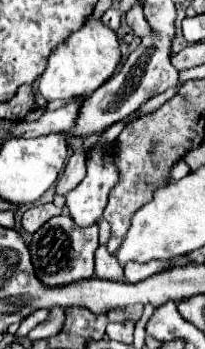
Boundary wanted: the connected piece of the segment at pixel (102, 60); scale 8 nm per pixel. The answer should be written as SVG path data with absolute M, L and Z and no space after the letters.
M90 19L74 31L68 39L64 39L48 59L48 67L40 77L40 93L46 101L54 99L74 99L80 95L88 95L96 91L104 81L108 81L120 63L120 45L116 33L106 27L100 19Z

